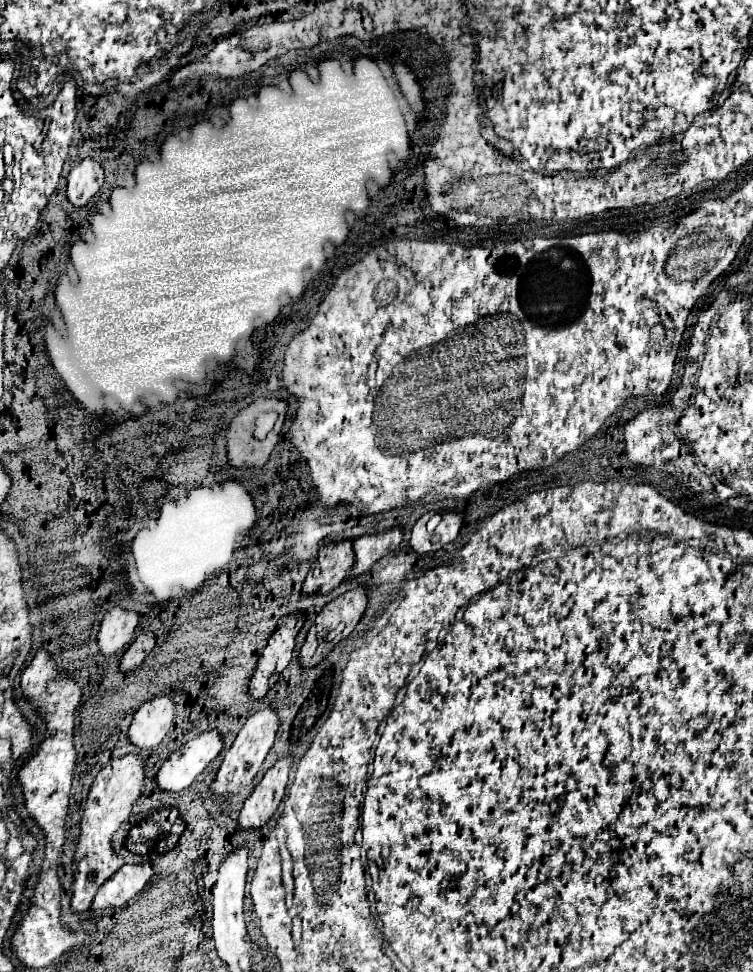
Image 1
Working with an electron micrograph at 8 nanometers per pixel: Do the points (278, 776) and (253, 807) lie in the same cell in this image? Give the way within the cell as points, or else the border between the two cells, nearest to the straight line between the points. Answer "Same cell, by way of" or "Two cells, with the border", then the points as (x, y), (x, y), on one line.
Same cell, by way of (252, 806)

